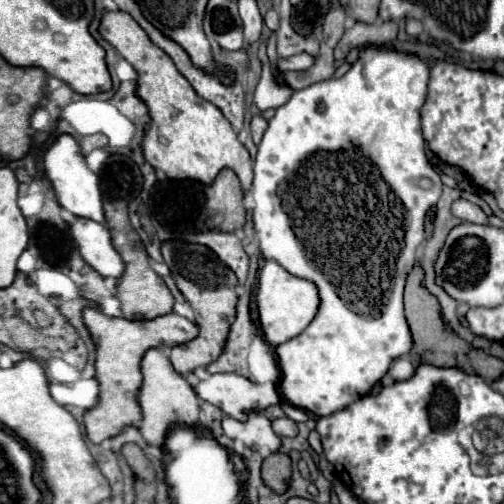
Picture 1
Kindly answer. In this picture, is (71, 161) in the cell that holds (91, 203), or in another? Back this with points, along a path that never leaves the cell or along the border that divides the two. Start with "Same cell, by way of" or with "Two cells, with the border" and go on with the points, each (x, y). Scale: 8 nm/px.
Same cell, by way of (73, 183)

